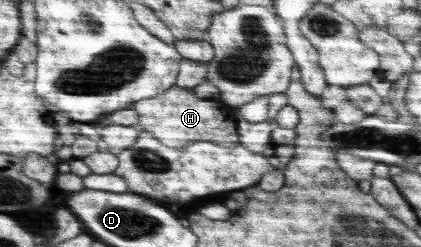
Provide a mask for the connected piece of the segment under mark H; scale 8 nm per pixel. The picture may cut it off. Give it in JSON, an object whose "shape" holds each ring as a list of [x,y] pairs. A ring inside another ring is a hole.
{"shape":[[[174,85],[156,97],[138,101],[134,109],[140,115],[142,129],[150,131],[154,137],[170,147],[184,147],[190,141],[212,141],[224,147],[232,147],[234,141],[238,143],[236,108],[226,105],[218,98],[198,98],[192,89]]]}

